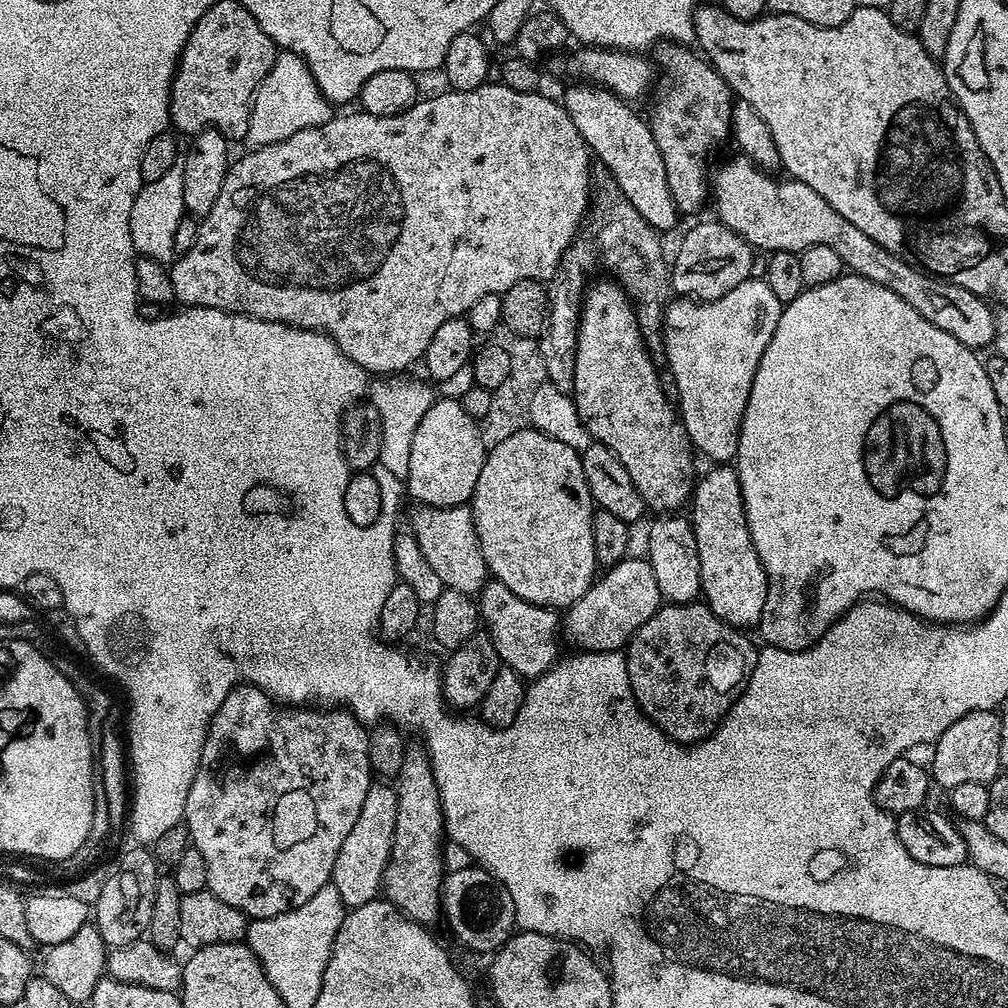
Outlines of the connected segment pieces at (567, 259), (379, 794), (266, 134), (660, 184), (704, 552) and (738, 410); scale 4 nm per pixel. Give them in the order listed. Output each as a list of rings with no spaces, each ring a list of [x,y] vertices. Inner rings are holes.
[[[580,234],[572,241],[571,246],[564,251],[560,259],[559,270],[549,280],[546,286],[547,311],[545,326],[538,337],[537,344],[547,368],[548,380],[556,389],[571,393],[574,388],[574,362],[577,334],[579,332],[580,310],[583,307],[583,295],[588,281],[584,276],[597,261],[595,249]]]
[[[373,782],[366,790],[358,822],[354,822],[350,834],[346,834],[346,839],[342,841],[342,850],[338,850],[338,858],[334,858],[330,882],[336,887],[338,894],[342,894],[345,909],[357,908],[381,895],[384,871],[394,842],[394,822],[398,822],[395,787],[388,782]]]
[[[281,51],[276,57],[270,74],[256,87],[256,95],[252,97],[252,113],[248,138],[249,149],[270,146],[274,142],[282,142],[290,138],[290,134],[298,134],[298,130],[306,130],[314,126],[322,126],[334,115],[333,105],[318,90],[314,82],[314,74],[310,74],[308,64],[298,54]]]
[[[591,82],[573,84],[576,85],[562,97],[562,103],[570,114],[570,122],[578,126],[578,134],[582,134],[589,153],[610,170],[630,206],[646,218],[648,225],[661,234],[667,234],[675,226],[678,213],[670,194],[670,182],[666,182],[666,162],[662,162],[649,121],[645,117],[643,120],[629,101],[615,96],[610,90]]]
[[[712,466],[703,476],[704,473],[695,481],[690,501],[690,519],[694,538],[698,542],[702,600],[722,622],[732,625],[733,628],[748,630],[751,624],[752,627],[759,625],[760,615],[766,606],[768,575],[764,569],[764,560],[758,554],[758,550],[754,550],[754,542],[750,538],[750,526],[746,522],[746,510],[735,467]]]
[[[751,278],[734,286],[730,294],[717,300],[701,302],[676,298],[664,309],[663,342],[668,355],[667,371],[672,372],[677,380],[680,419],[684,421],[688,436],[692,439],[693,449],[699,455],[701,452],[709,456],[712,462],[735,461],[750,386],[754,382],[758,362],[762,362],[762,354],[766,354],[766,346],[770,346],[770,338],[774,338],[774,330],[778,330],[781,311],[781,302],[774,296],[766,280]]]

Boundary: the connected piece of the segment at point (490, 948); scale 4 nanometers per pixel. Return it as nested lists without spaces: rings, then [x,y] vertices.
[[[479,866],[458,870],[445,875],[444,888],[440,892],[443,919],[460,944],[472,952],[495,954],[517,931],[514,898],[493,876]]]

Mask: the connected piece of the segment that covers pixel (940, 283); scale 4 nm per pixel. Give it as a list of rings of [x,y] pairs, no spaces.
[[[733,155],[733,160],[728,160],[720,169],[715,169],[714,175],[710,180],[710,196],[714,201],[716,199],[715,219],[724,224],[734,234],[738,234],[747,244],[751,244],[753,249],[759,250],[764,254],[771,254],[778,251],[790,251],[797,254],[805,252],[810,246],[830,246],[830,250],[838,253],[838,258],[842,258],[845,269],[849,273],[866,278],[870,282],[878,282],[878,286],[886,286],[886,290],[894,290],[902,302],[910,302],[926,322],[934,322],[938,330],[946,330],[950,338],[958,338],[962,346],[973,350],[981,350],[993,343],[996,339],[996,327],[994,326],[994,312],[990,307],[989,301],[983,296],[975,296],[970,290],[958,286],[951,280],[942,280],[931,272],[925,272],[924,269],[915,267],[903,260],[900,256],[890,254],[874,238],[862,234],[858,226],[853,226],[851,222],[846,222],[822,194],[814,194],[810,186],[791,178],[784,180],[775,180],[775,175],[769,174],[765,169],[758,168],[754,161],[747,160],[745,156]]]

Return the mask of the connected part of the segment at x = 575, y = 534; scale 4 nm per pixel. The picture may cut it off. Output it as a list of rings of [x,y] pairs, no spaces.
[[[529,426],[491,445],[484,457],[482,474],[478,474],[470,507],[489,573],[510,586],[518,598],[539,604],[541,608],[567,610],[597,579],[592,533],[594,501],[586,474],[582,474],[580,453],[566,446],[566,442],[558,442],[558,438],[550,438]]]

